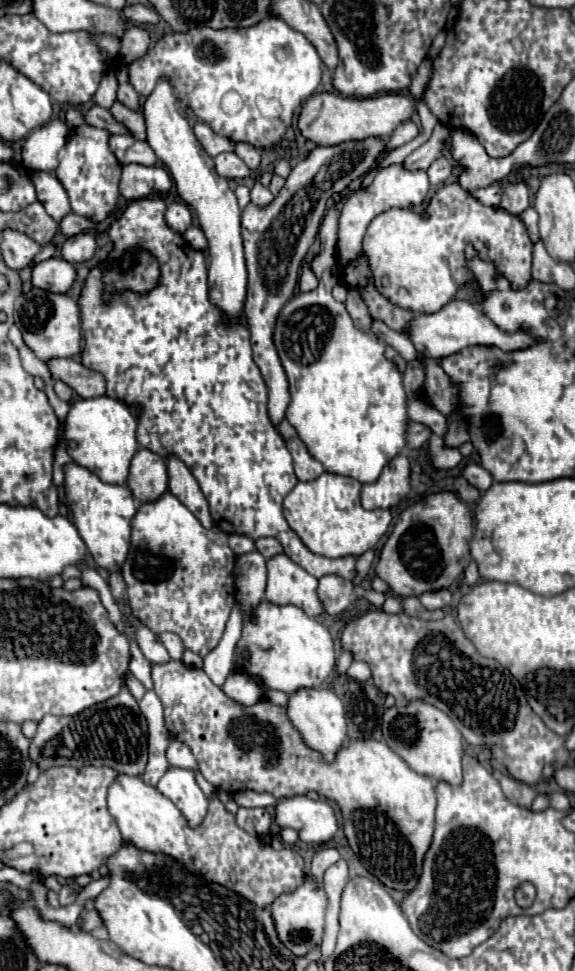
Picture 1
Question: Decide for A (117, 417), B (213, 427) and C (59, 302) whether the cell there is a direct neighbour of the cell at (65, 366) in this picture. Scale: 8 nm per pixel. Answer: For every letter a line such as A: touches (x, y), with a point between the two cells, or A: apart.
A: touches (90, 397)
B: touches (94, 371)
C: touches (61, 357)

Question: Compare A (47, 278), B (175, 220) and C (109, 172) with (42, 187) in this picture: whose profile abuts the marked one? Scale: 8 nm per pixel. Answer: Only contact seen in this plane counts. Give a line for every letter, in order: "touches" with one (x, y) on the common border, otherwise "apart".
A: apart
B: apart
C: touches (65, 190)

